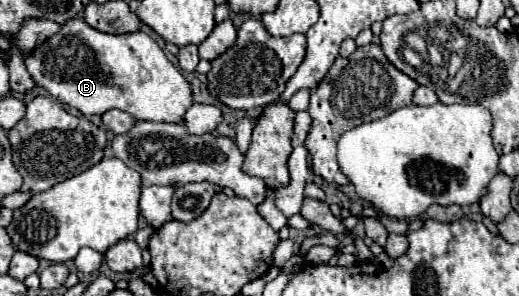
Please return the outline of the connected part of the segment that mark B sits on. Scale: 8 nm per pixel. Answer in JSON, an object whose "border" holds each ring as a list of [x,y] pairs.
{"border":[[[72,19],[24,61],[36,85],[86,117],[120,109],[140,121],[182,123],[184,111],[192,105],[190,83],[144,31],[112,35],[96,31],[84,19]]]}

